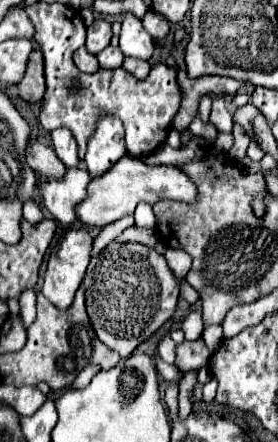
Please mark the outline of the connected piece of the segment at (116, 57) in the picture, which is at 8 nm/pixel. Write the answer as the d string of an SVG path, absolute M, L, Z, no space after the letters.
M109 45L107 49L103 49L103 51L97 55L97 59L99 59L99 67L101 67L101 69L119 69L119 67L123 65L125 55L121 53L119 47Z

